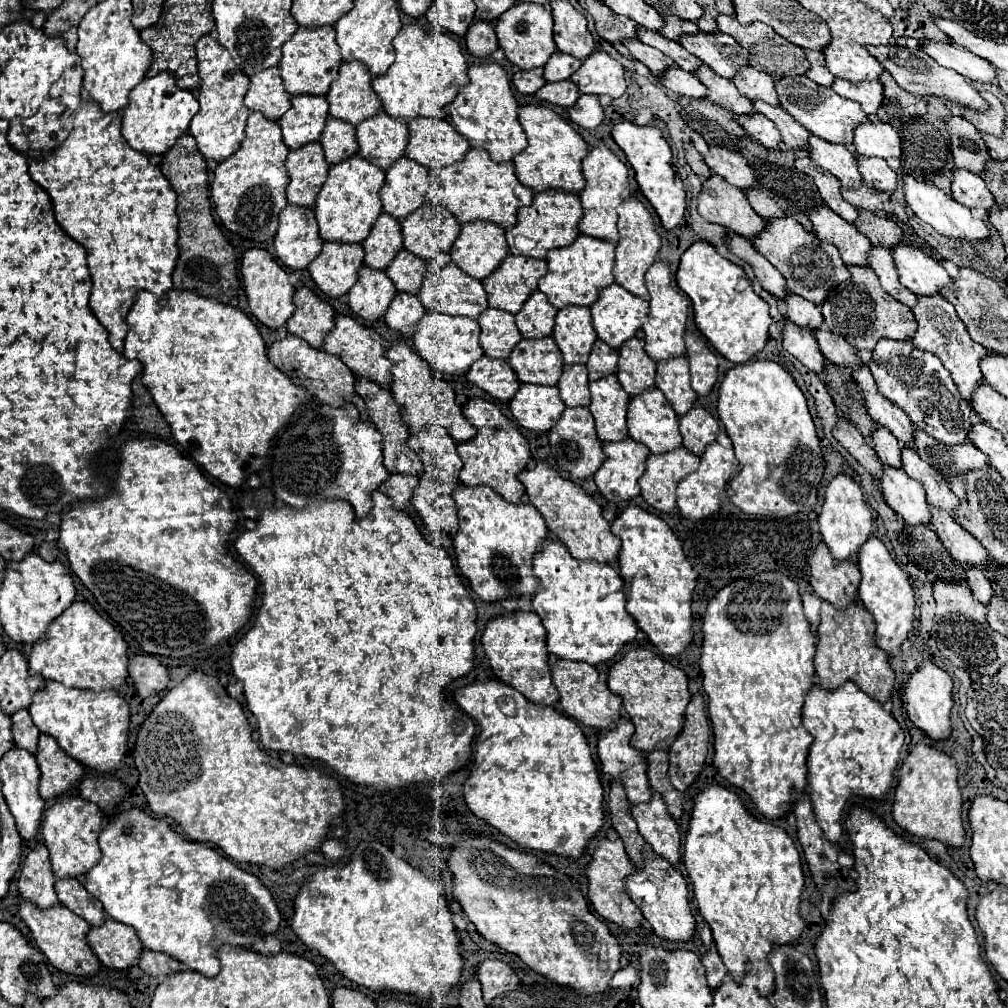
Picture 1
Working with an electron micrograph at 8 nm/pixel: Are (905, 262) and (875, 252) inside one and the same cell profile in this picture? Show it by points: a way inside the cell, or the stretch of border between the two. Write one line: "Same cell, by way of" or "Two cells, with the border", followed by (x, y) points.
Two cells, with the border (890, 250), (895, 268), (897, 269), (898, 281), (902, 285), (904, 285), (904, 287), (907, 287), (912, 293), (914, 293), (914, 295), (918, 296)

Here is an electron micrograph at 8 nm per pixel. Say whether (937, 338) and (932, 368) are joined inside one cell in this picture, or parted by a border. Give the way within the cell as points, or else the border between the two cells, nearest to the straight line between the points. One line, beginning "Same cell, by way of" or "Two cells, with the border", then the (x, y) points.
Two cells, with the border (911, 339), (914, 345), (918, 346), (918, 349), (929, 351), (938, 357), (942, 365), (950, 372), (962, 397), (969, 402)

